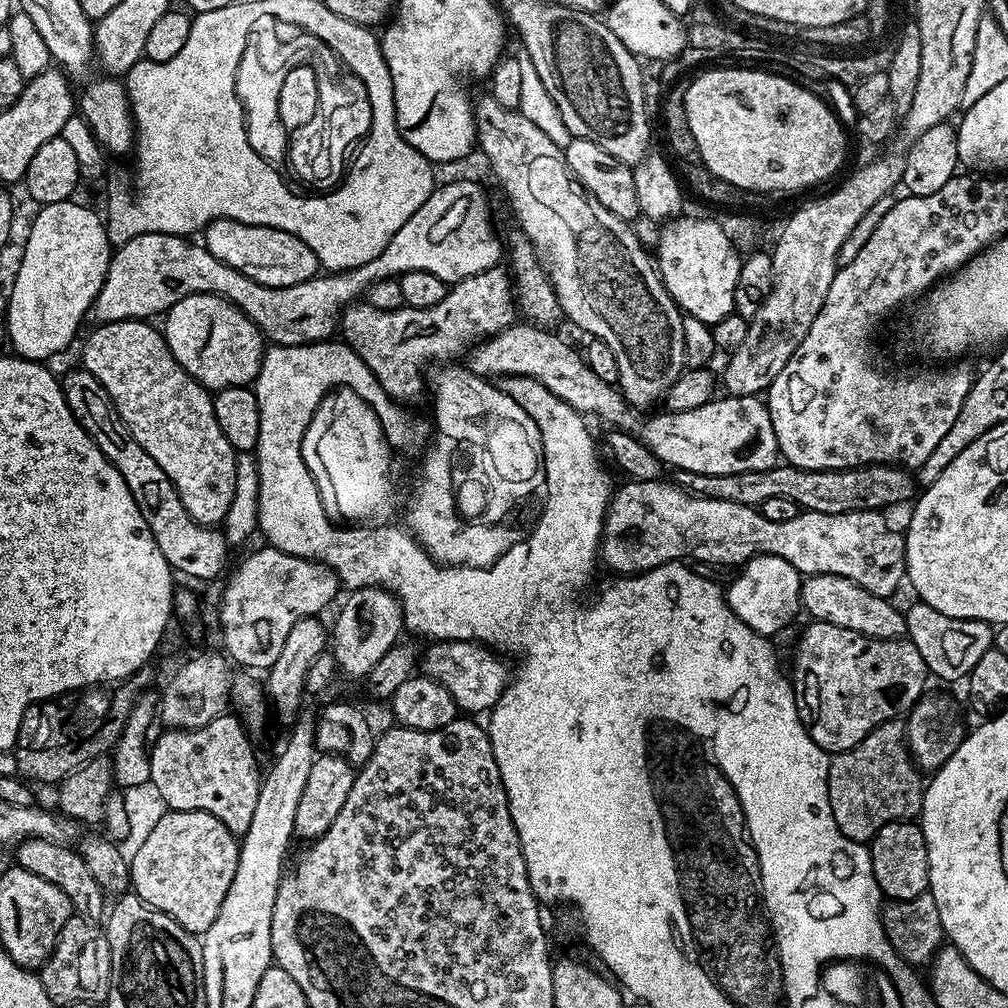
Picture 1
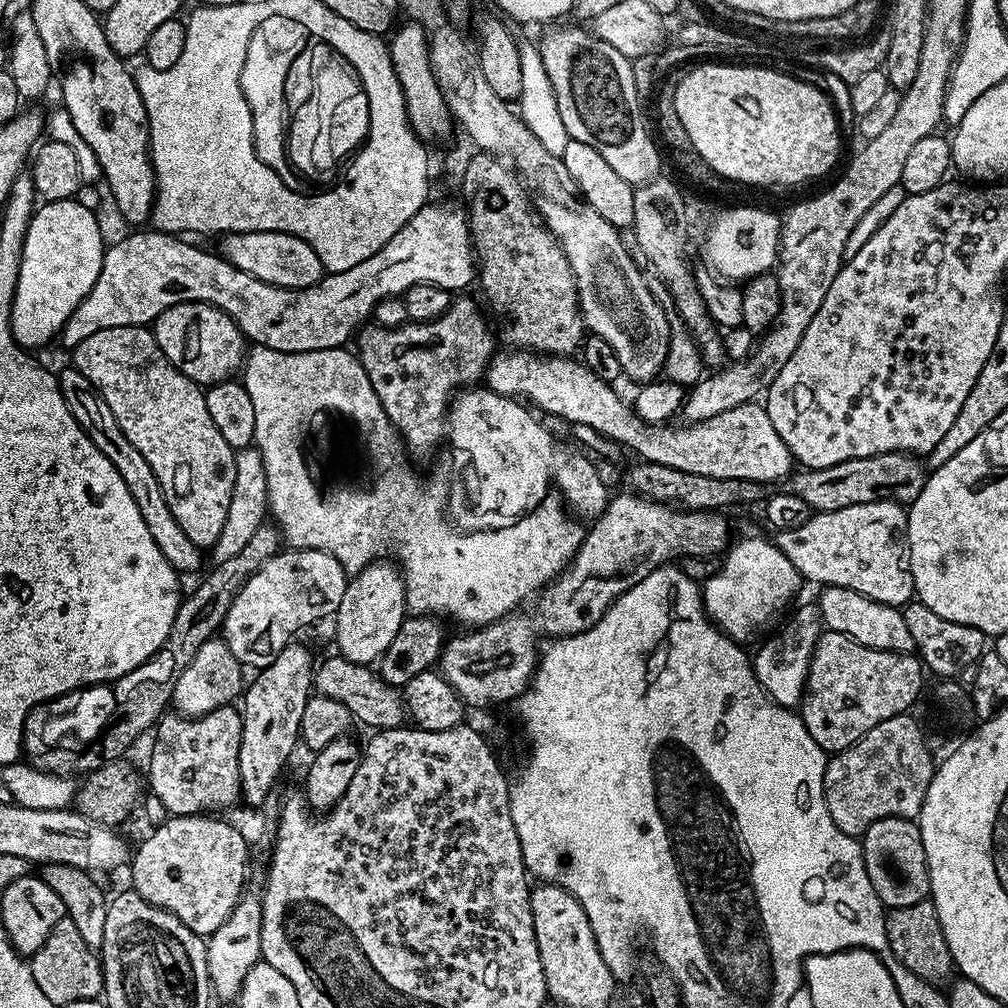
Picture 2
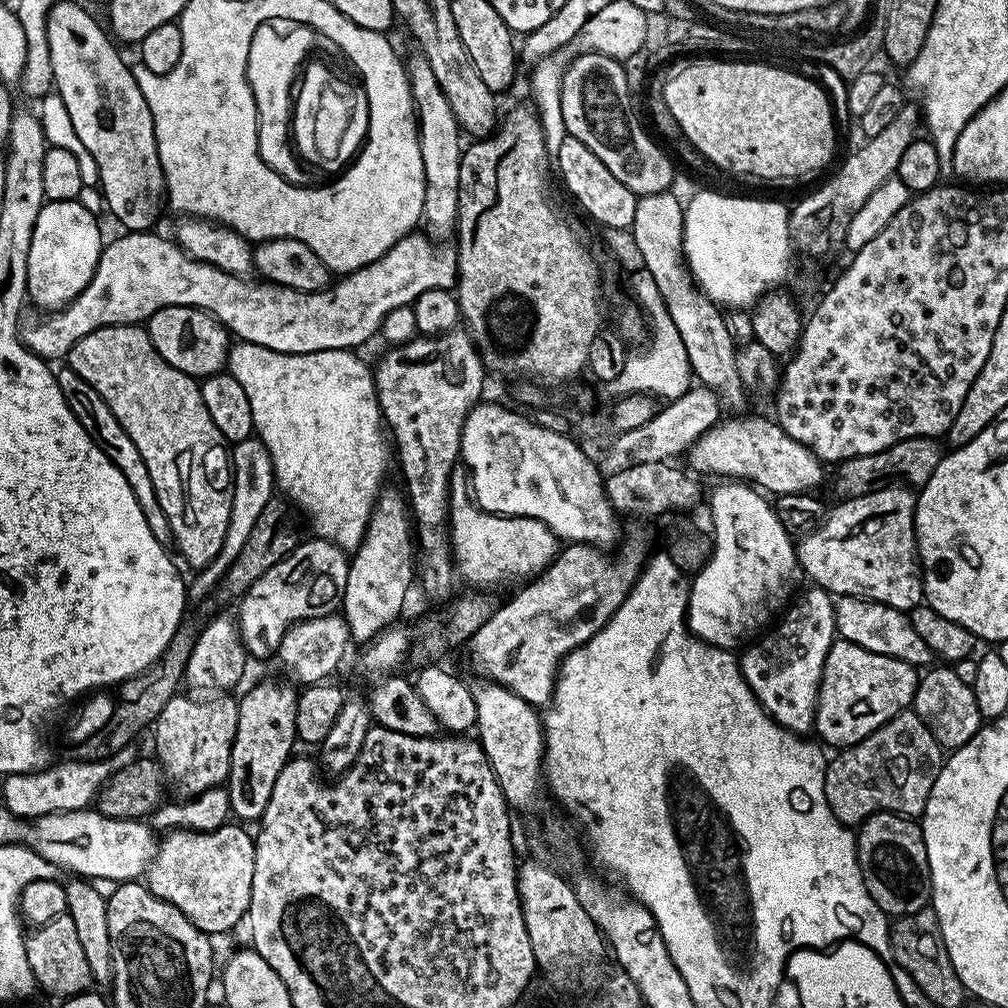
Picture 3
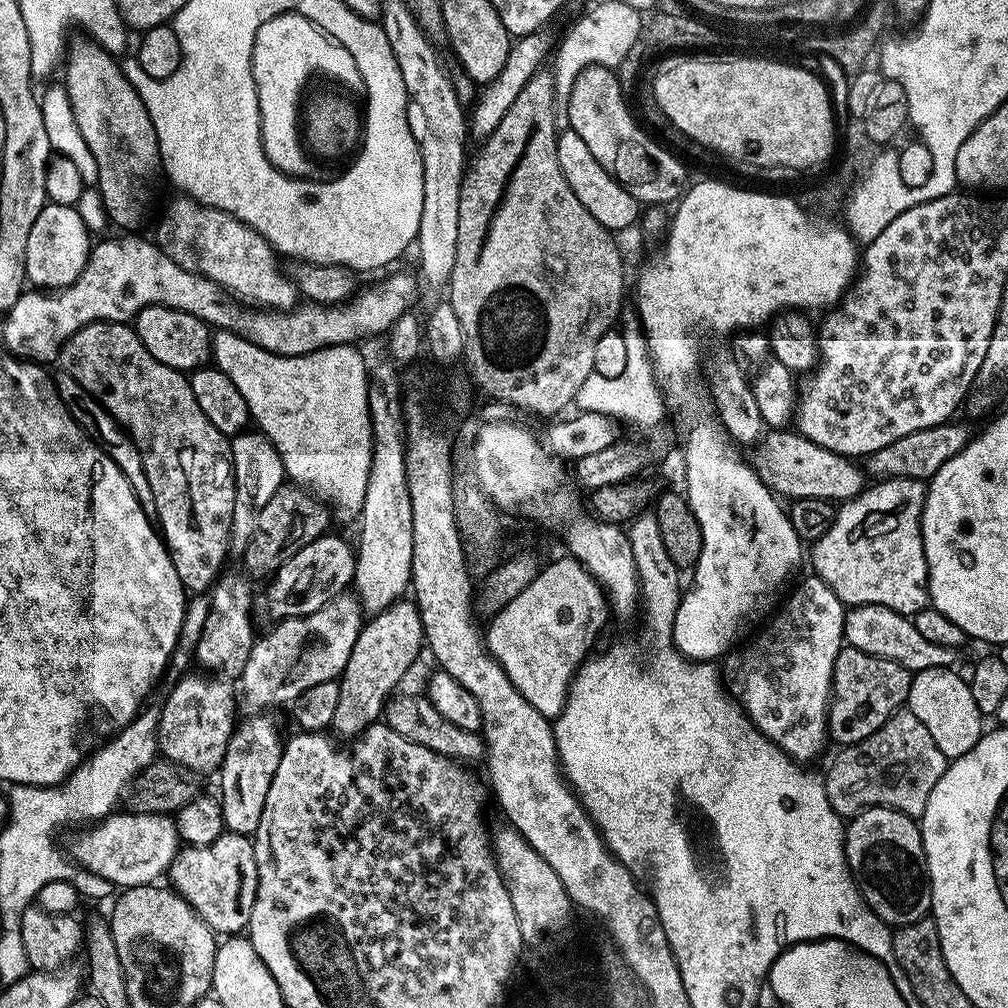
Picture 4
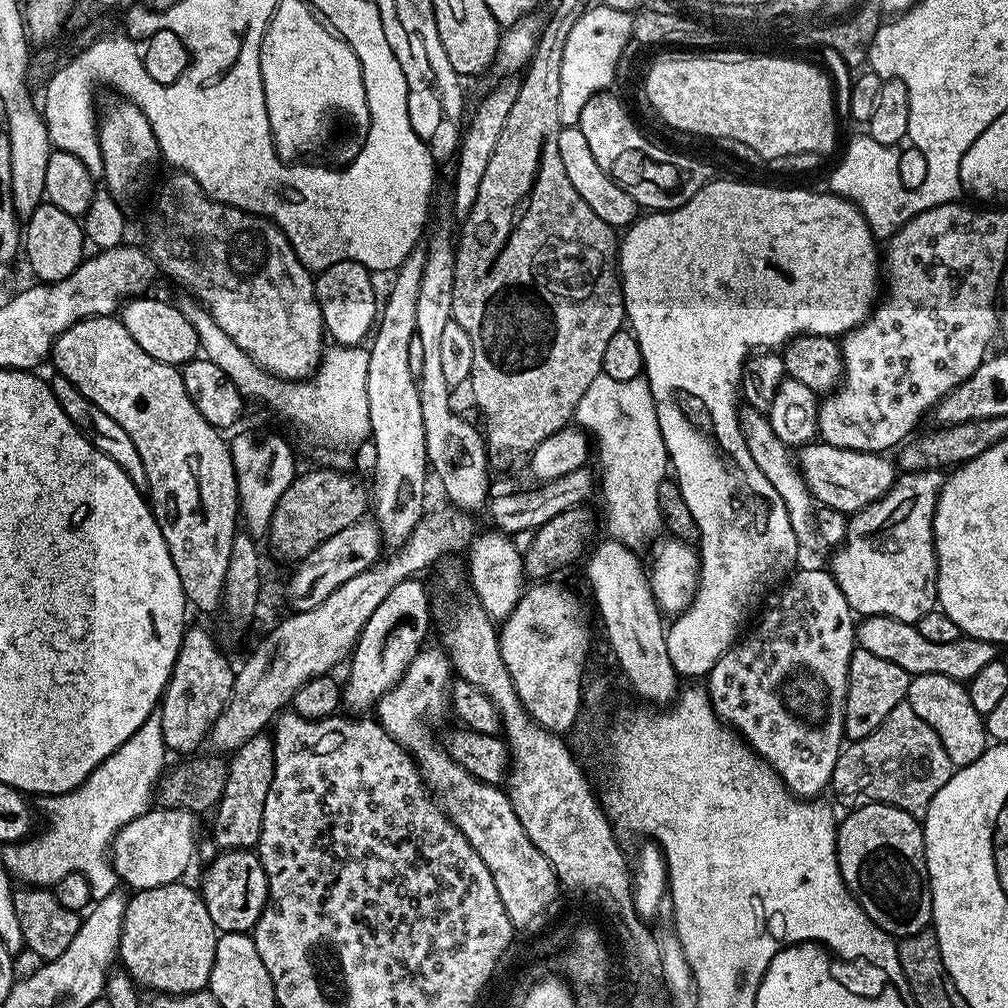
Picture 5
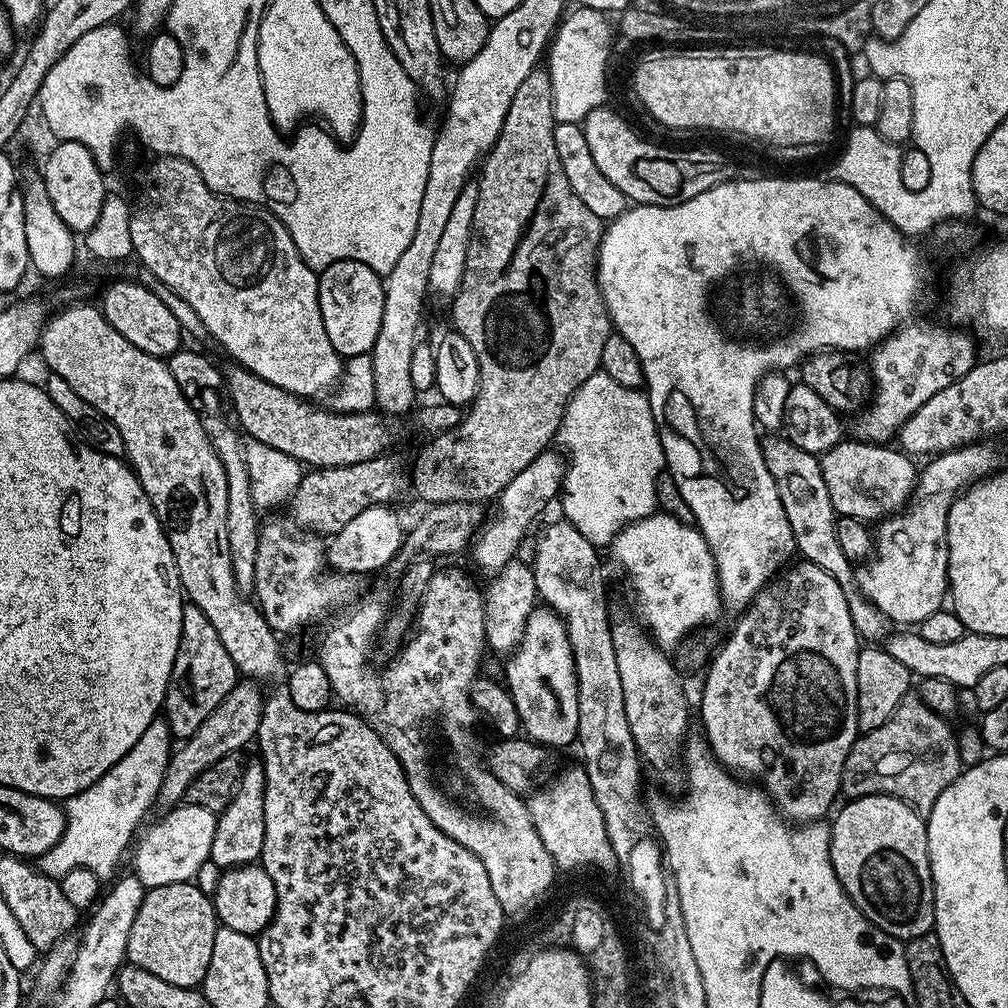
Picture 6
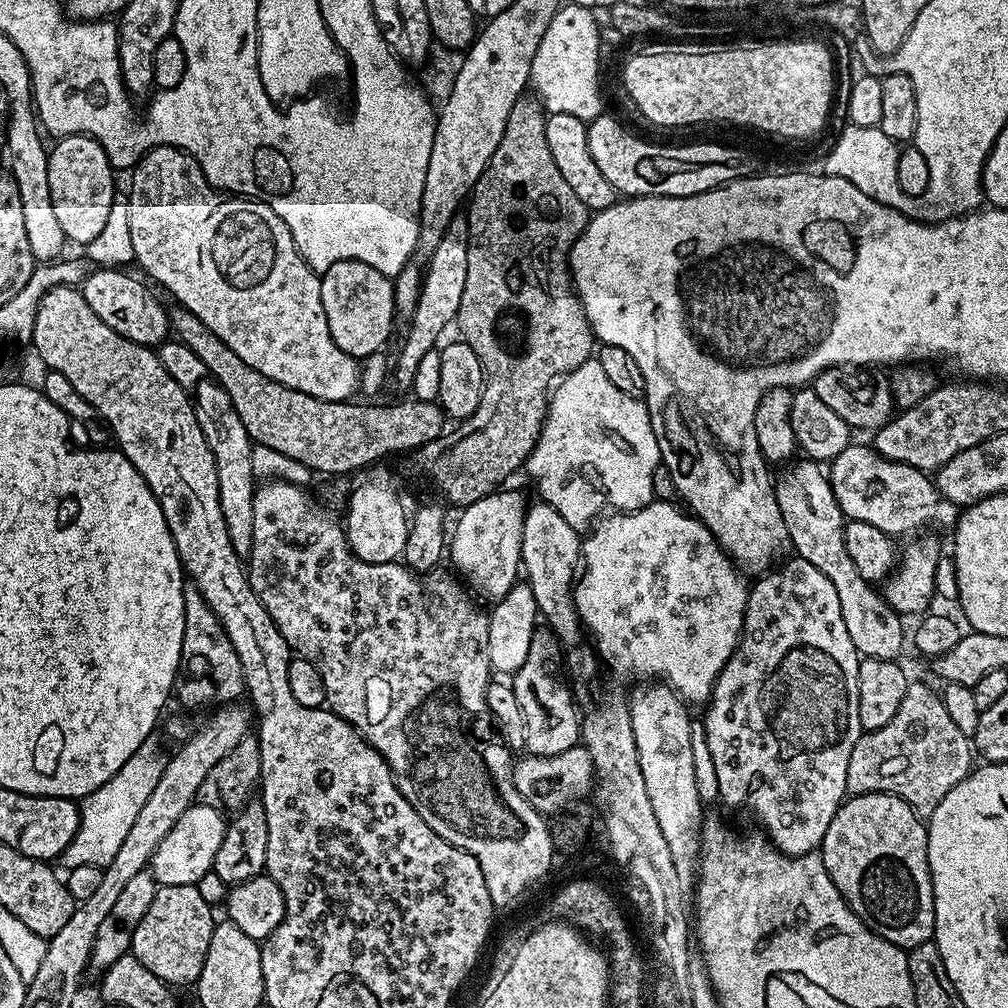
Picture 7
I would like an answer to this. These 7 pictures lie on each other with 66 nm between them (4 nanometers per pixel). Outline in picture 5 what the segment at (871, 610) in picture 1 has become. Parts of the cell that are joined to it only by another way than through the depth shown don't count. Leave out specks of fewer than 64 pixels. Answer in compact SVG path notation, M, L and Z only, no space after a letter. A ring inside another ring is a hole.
M866 616L857 623L856 644L870 650L877 658L886 658L894 666L902 666L909 677L922 674L944 674L961 682L967 682L982 670L991 660L997 659L997 645L988 640L975 640L973 636L961 635L954 642L930 642L923 634L918 634L916 625L898 622L889 616Z

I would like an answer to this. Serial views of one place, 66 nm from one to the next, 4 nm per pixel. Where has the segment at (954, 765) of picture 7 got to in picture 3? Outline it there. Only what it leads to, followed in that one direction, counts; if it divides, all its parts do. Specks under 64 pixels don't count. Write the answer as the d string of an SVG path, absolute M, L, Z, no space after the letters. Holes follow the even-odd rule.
M905 710L899 712L894 718L890 718L890 722L886 722L882 726L878 726L878 730L874 730L874 734L870 734L866 738L862 738L862 742L851 744L848 748L839 749L835 753L836 757L827 761L824 770L824 793L826 794L826 802L830 806L830 810L843 824L849 826L859 826L864 823L868 817L873 816L875 812L894 812L901 816L909 818L920 818L924 815L924 807L930 798L930 790L934 790L934 782L940 773L940 766L942 763L942 747L939 742L935 740L934 734L928 729L922 717L918 716L912 710Z

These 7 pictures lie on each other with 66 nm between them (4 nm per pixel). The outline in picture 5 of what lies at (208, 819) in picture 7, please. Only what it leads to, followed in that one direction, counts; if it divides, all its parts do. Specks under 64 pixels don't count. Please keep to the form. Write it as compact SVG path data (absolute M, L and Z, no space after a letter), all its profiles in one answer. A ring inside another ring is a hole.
M152 806L148 812L122 826L110 849L111 864L116 869L119 879L124 884L128 883L129 889L132 890L177 883L183 877L180 875L191 866L192 855L196 852L196 820L197 817L186 810Z

